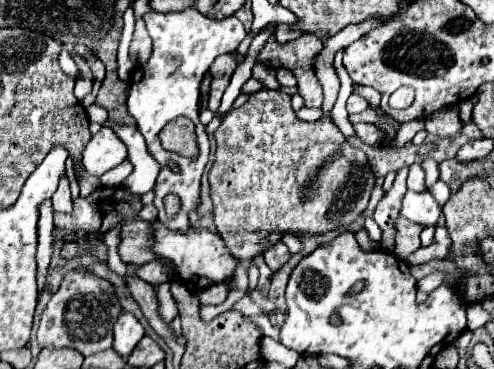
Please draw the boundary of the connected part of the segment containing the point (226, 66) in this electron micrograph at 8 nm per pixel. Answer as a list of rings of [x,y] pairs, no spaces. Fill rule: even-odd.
[[[223,54],[213,62],[213,66],[209,70],[213,82],[211,82],[211,94],[209,94],[209,106],[207,106],[211,112],[217,112],[221,96],[233,76],[233,70],[235,70],[235,58],[231,54]]]

